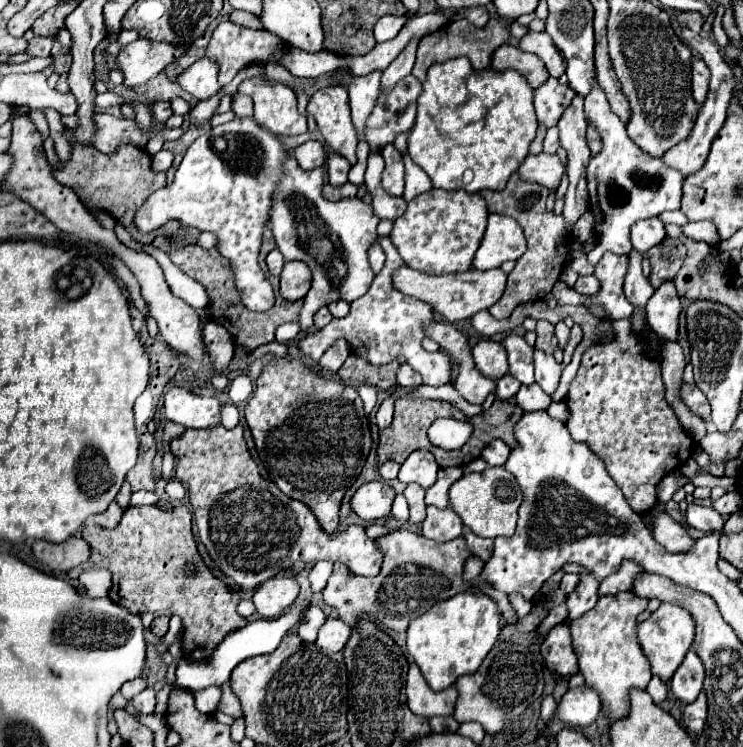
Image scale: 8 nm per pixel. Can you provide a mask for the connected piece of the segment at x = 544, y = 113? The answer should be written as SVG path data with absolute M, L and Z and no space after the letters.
M549 78L543 86L535 90L535 110L537 110L537 120L545 126L551 128L559 122L563 110L571 104L575 92L569 86L559 84L557 78Z

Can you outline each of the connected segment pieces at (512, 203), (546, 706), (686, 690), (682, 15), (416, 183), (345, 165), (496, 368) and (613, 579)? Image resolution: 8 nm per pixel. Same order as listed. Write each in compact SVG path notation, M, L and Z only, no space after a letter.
M517 172L511 174L503 190L487 190L487 192L481 192L481 196L487 200L489 212L501 212L515 218L527 238L527 252L517 260L515 270L507 276L507 288L501 300L489 308L491 316L495 316L497 320L503 320L503 318L509 318L515 306L541 300L545 294L551 292L553 284L559 280L565 268L565 260L557 258L557 240L561 236L567 236L567 230L565 230L563 216L555 216L553 212L547 212L545 208L549 190L541 184L529 184L521 180Z
M545 696L543 698L543 702L541 702L541 720L543 720L545 726L549 726L551 714L555 714L555 706L557 706L557 702L555 702L553 696Z
M689 650L683 664L677 668L677 672L671 678L671 690L681 702L689 704L699 696L703 688L703 678L705 678L703 662L693 650Z
M679 12L677 22L679 22L679 26L687 26L696 33L701 32L701 26L704 24L703 18L699 16L698 12Z
M407 154L403 156L403 162L405 162L405 194L403 194L403 198L409 202L415 196L431 190L431 180L427 178L427 174L423 174L423 170L419 170L411 162L411 158Z
M331 152L331 154L329 154L329 160L327 160L327 176L329 176L329 184L331 184L331 186L343 186L343 184L347 182L349 168L351 168L351 164L349 164L343 156Z
M483 338L473 346L473 358L475 358L477 370L491 380L499 380L509 370L507 352L503 344L491 338Z
M631 560L623 562L621 570L617 570L615 574L607 576L607 578L601 582L601 586L599 586L599 594L605 596L605 594L617 594L619 590L621 590L621 592L631 590L635 578L637 578L641 572L645 572L645 570L639 568L637 562L631 562Z

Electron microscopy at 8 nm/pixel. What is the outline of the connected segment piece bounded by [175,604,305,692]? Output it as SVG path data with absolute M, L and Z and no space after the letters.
M293 604L291 610L277 618L277 620L255 620L255 622L249 622L245 628L241 630L235 630L231 634L227 634L227 638L219 644L219 648L213 652L213 656L205 662L189 662L189 660L181 660L181 664L177 666L177 680L175 680L175 686L181 686L189 692L199 692L207 686L221 686L229 680L233 668L251 658L251 656L259 656L259 654L269 654L271 650L275 650L281 642L281 638L301 620L305 612L305 606L299 606L299 604Z

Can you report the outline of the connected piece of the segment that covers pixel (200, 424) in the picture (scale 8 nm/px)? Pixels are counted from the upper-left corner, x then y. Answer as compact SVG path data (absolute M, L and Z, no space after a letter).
M173 386L163 396L163 414L167 420L185 428L209 428L221 422L221 404L213 396L197 396L185 386Z

